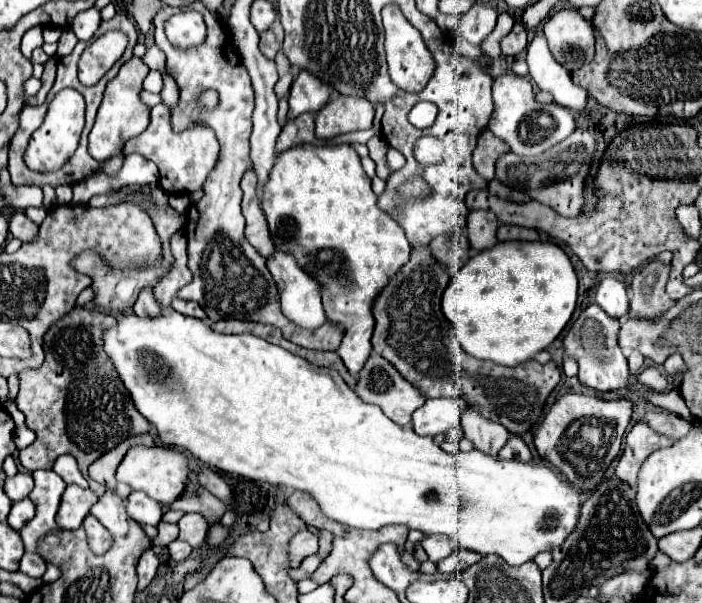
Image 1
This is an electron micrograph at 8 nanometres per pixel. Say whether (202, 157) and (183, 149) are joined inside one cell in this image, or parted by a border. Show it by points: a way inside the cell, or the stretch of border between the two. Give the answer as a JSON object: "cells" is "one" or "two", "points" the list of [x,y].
{"cells":"one","points":[[199,154]]}

